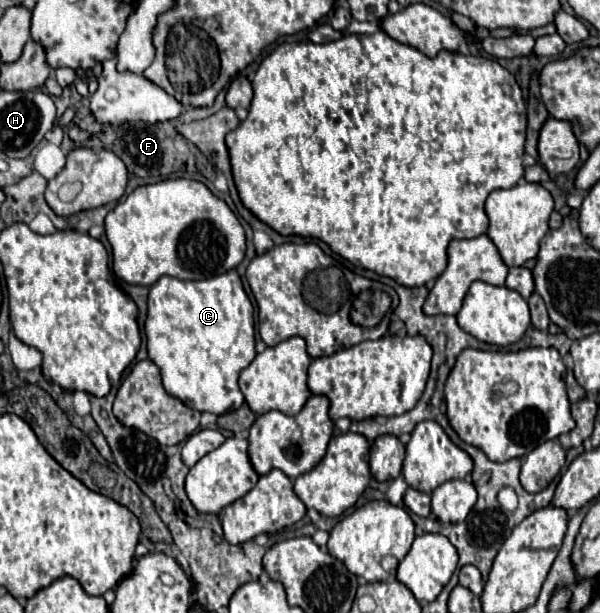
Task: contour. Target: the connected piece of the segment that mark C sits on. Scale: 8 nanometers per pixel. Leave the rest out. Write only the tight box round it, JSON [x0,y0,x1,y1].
[144,270,256,414]

